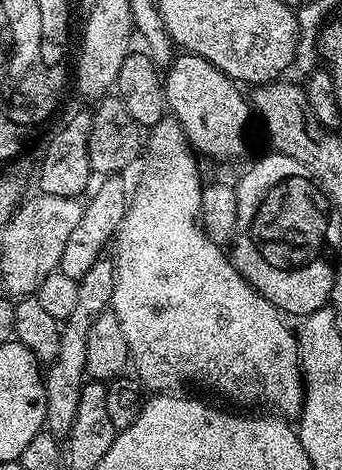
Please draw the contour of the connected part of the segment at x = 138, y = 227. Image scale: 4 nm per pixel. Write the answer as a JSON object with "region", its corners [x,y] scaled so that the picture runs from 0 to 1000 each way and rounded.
{"region":[[[485,251],[465,257],[442,274],[430,289],[430,332],[436,343],[424,349],[424,360],[412,366],[412,385],[401,394],[386,394],[377,421],[377,445],[365,451],[365,462],[354,474],[336,504],[336,528],[342,523],[342,545],[336,543],[336,617],[330,619],[330,643],[325,662],[348,677],[348,694],[360,694],[360,719],[371,719],[377,738],[377,764],[386,789],[398,806],[409,809],[427,828],[459,838],[494,838],[509,830],[529,830],[538,817],[567,817],[576,826],[614,826],[623,834],[637,834],[646,843],[661,843],[670,851],[684,851],[693,860],[766,860],[766,870],[795,872],[825,889],[877,887],[880,866],[892,853],[892,819],[880,806],[880,745],[871,717],[842,698],[836,674],[813,664],[810,653],[769,626],[757,626],[719,596],[687,574],[678,551],[596,494],[594,470],[588,466],[588,404],[594,381],[588,366],[576,360],[579,334],[567,317],[541,294],[541,279],[529,266],[506,251]]]}

